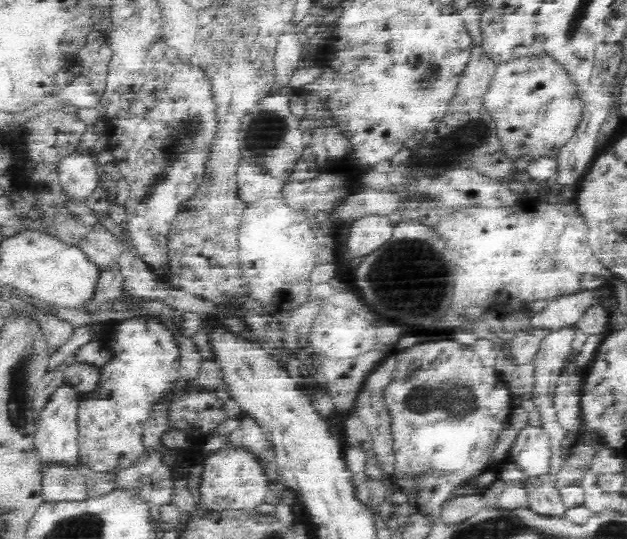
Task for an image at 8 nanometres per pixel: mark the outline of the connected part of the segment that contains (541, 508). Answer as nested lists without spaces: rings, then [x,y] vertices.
[[[552,475],[527,478],[524,482],[529,508],[541,516],[563,517],[566,511],[560,491],[555,487]]]

